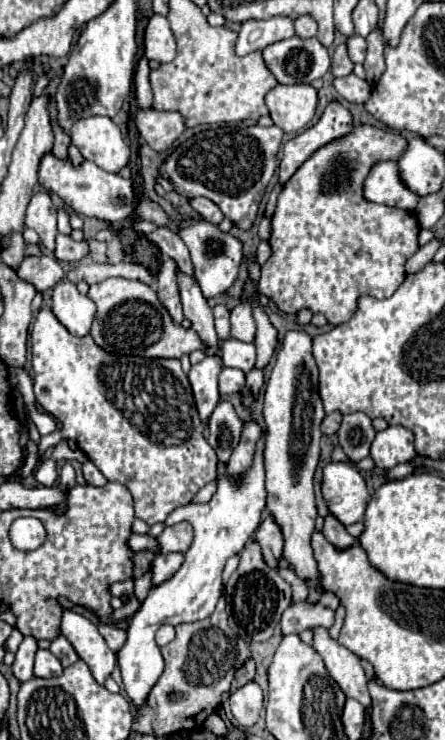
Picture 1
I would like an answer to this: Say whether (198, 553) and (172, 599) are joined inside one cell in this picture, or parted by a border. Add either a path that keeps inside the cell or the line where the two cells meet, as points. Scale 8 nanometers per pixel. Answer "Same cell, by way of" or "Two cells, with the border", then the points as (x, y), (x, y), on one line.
Same cell, by way of (181, 590)

